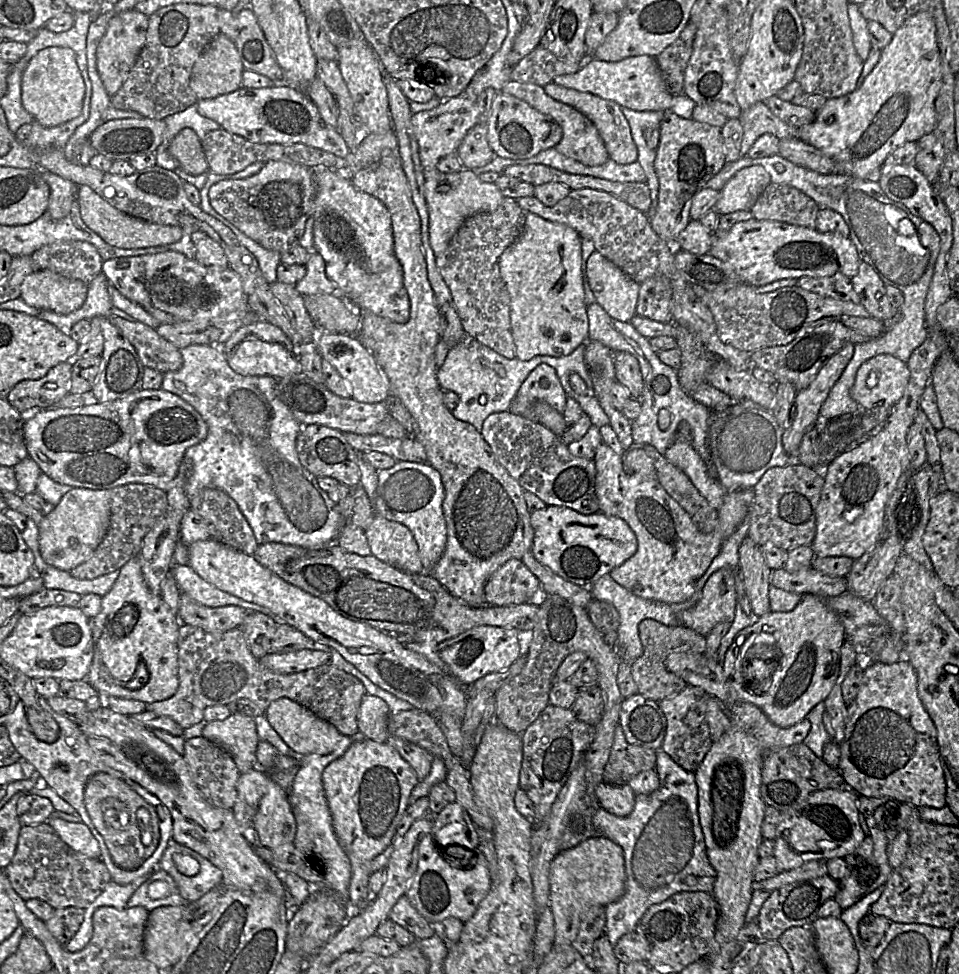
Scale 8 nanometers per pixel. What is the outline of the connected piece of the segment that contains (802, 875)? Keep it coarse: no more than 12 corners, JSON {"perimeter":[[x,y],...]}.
{"perimeter":[[811,860],[771,878],[753,891],[772,892],[788,884],[828,875],[827,860]]}

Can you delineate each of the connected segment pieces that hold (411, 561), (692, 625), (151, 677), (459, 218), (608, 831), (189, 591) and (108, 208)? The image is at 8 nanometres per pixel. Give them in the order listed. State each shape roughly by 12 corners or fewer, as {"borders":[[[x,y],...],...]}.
{"borders":[[[375,513],[364,531],[371,555],[411,575],[424,573],[405,525]],[[721,568],[680,625],[706,636],[732,623],[738,603],[735,571]],[[140,554],[92,619],[86,680],[145,704],[179,686],[177,614]],[[470,169],[426,171],[436,257],[463,221],[504,195]],[[656,751],[660,785],[595,835],[623,850],[612,946],[687,875],[715,877],[694,772]],[[189,565],[170,572],[181,591],[207,607],[234,605],[273,617],[272,612],[224,592]],[[86,185],[77,204],[106,243],[138,249],[173,244],[179,226],[117,210]]]}

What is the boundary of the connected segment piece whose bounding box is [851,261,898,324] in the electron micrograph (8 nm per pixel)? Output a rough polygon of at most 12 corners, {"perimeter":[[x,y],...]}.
{"perimeter":[[861,261],[851,282],[869,316],[889,324],[898,309],[874,269]]}

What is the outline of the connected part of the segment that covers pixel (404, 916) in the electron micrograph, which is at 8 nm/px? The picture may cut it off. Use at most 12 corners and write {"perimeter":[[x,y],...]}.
{"perimeter":[[398,899],[389,920],[417,940],[436,935],[430,922],[411,905]]}

